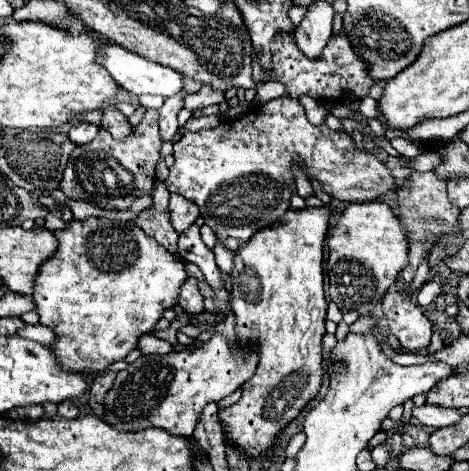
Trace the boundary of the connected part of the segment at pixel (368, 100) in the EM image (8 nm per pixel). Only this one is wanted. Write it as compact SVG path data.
M365 96L365 98L361 100L359 112L361 112L365 118L377 118L377 116L379 116L379 108L377 108L377 102L375 102L371 96Z

